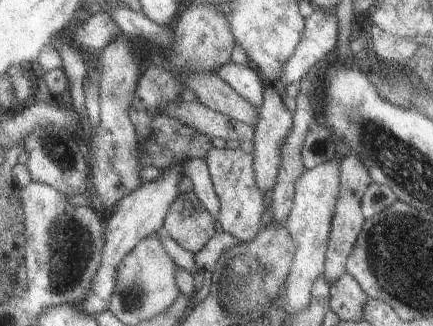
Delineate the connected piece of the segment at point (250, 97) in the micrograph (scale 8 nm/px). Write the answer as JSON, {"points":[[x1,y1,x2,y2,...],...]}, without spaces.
{"points":[[230,59,228,63,219,65,214,72,255,108,259,109,263,104,263,91,266,83,262,81,252,65,235,64]]}

